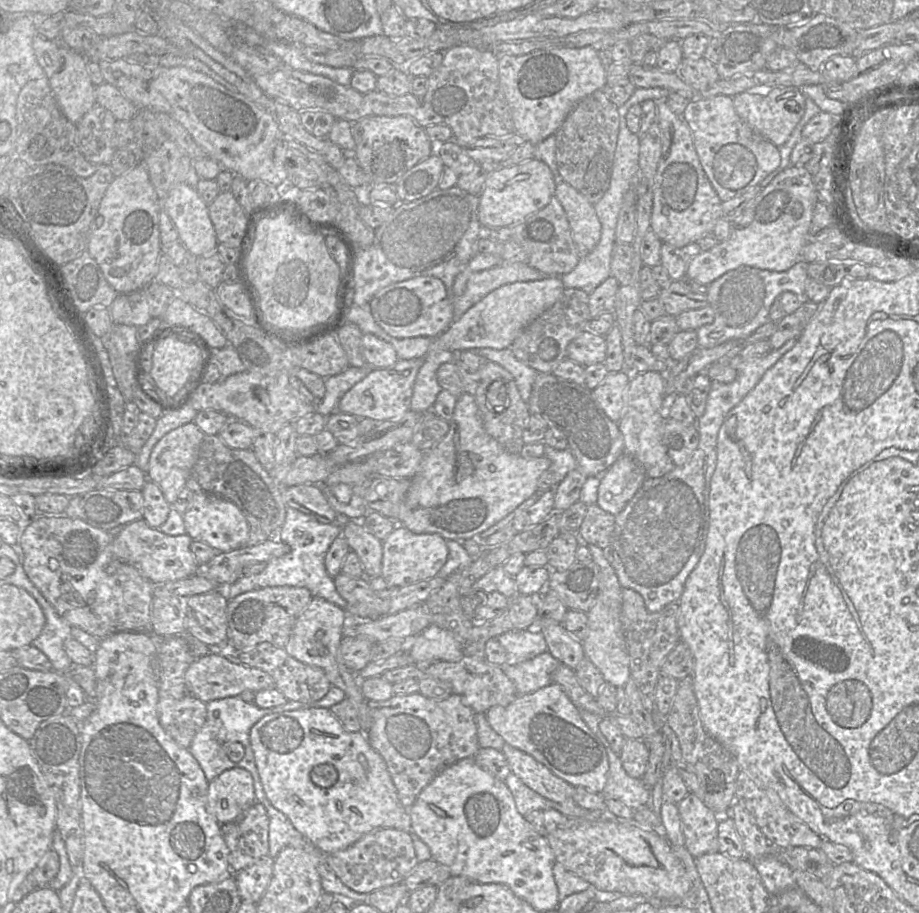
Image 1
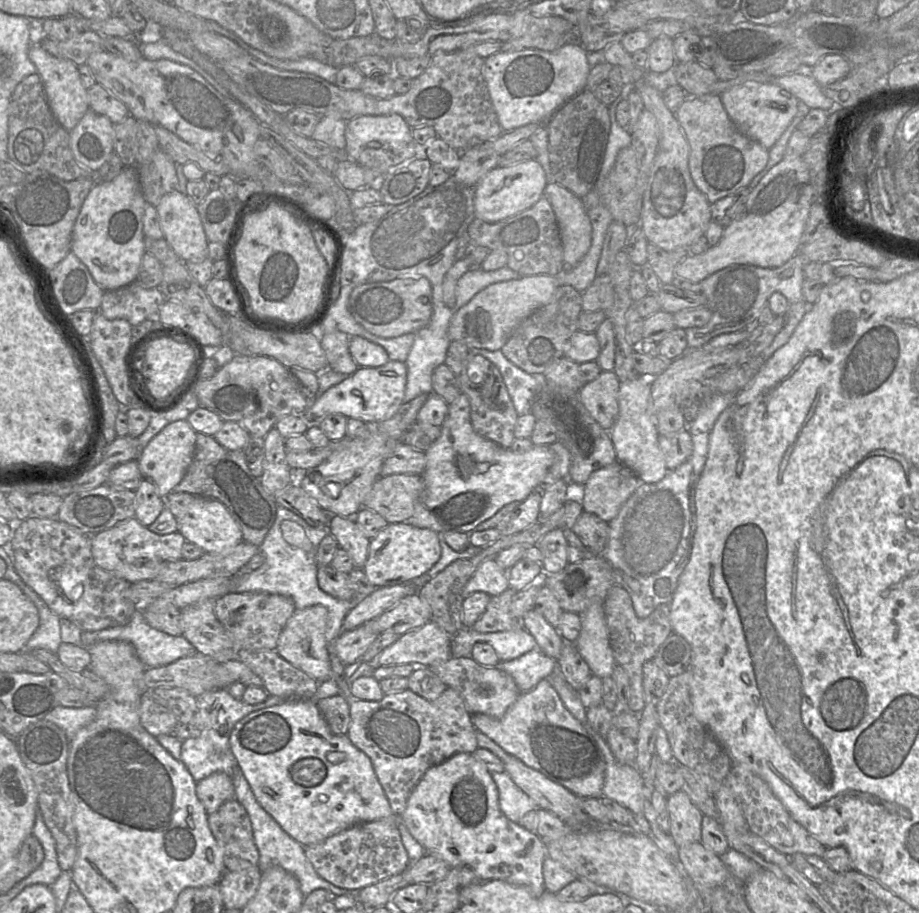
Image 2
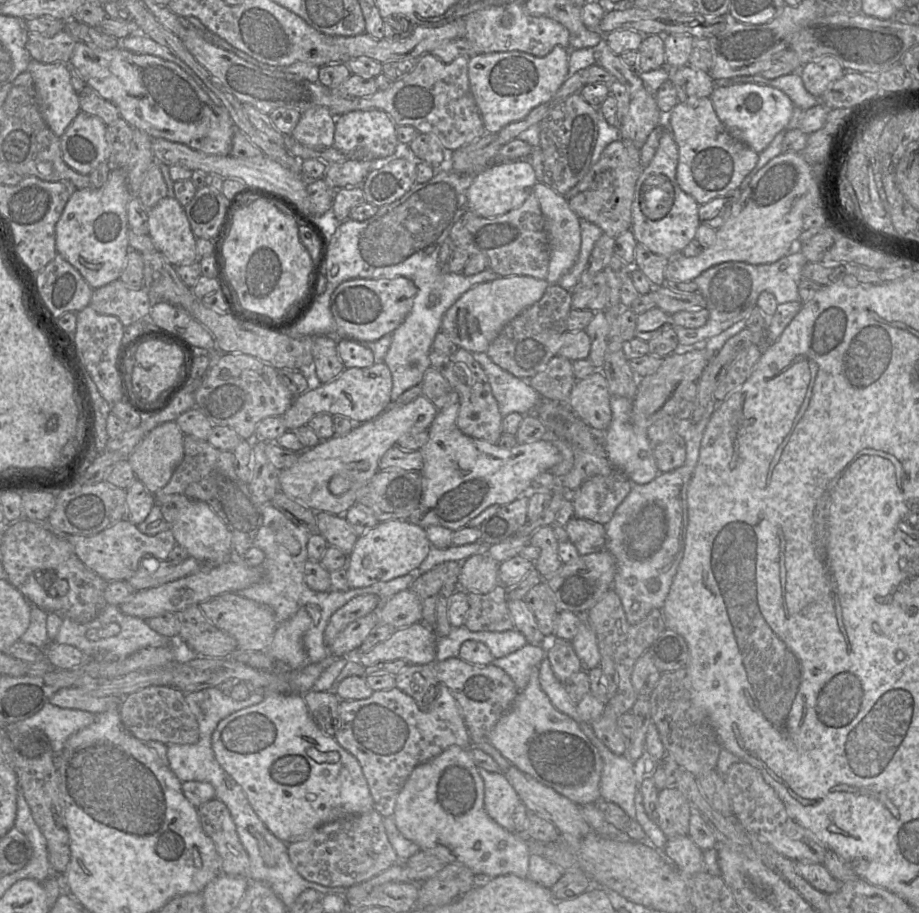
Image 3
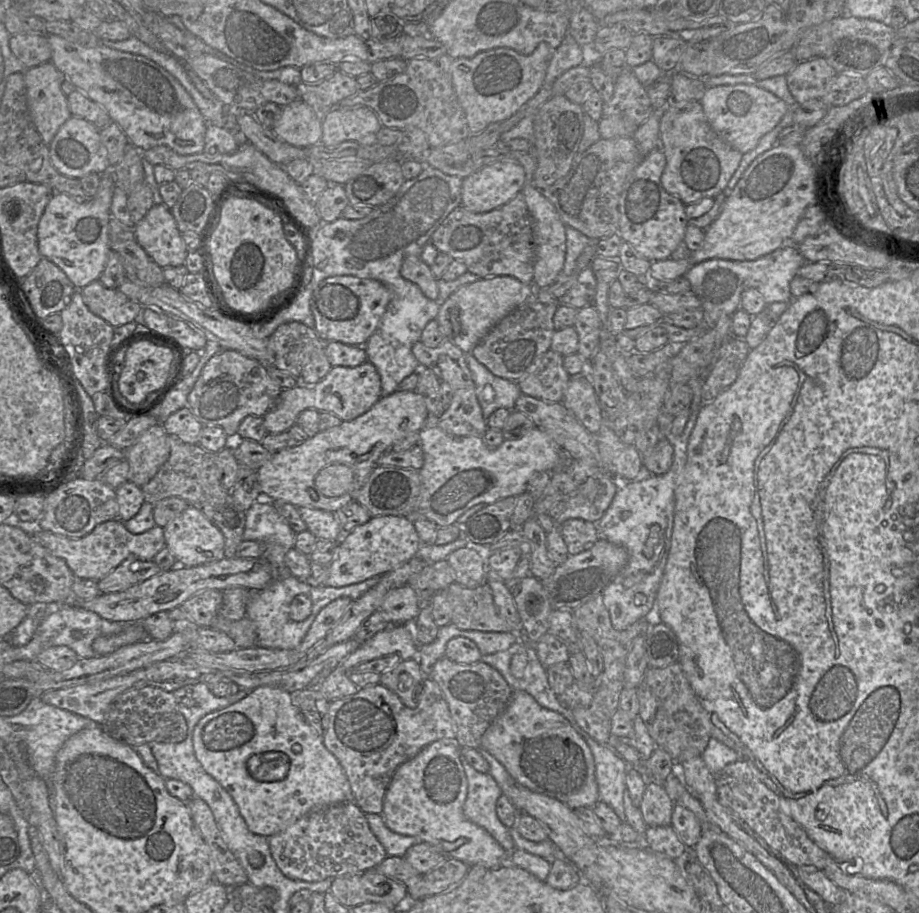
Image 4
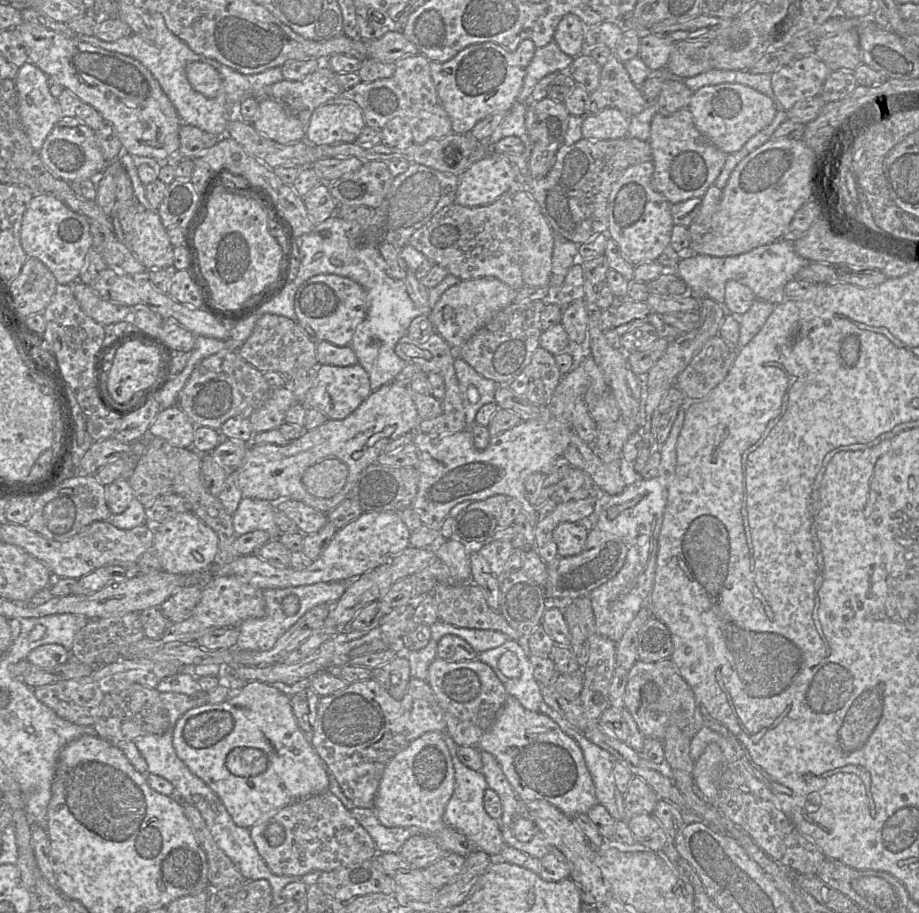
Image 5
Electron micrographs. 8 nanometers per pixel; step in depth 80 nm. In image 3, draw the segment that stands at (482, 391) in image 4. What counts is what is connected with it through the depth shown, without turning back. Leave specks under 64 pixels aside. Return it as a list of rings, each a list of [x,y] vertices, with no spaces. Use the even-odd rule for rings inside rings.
[[[486,352],[473,353],[474,359],[482,366],[498,402],[502,416],[510,413],[522,415],[532,413],[540,396],[527,380],[517,378],[496,365]]]

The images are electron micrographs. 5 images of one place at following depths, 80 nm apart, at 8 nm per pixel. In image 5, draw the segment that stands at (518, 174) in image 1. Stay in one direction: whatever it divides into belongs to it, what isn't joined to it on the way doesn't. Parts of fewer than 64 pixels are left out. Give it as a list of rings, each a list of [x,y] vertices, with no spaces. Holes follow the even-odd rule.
[[[488,154],[461,174],[455,203],[467,207],[491,204],[508,192],[515,181],[510,163]]]

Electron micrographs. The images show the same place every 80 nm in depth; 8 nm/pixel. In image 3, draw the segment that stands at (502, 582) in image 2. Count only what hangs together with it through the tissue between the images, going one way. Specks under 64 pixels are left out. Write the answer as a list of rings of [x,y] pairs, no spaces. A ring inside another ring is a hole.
[[[486,553],[475,554],[461,562],[458,578],[460,590],[486,594],[499,584],[498,563]]]

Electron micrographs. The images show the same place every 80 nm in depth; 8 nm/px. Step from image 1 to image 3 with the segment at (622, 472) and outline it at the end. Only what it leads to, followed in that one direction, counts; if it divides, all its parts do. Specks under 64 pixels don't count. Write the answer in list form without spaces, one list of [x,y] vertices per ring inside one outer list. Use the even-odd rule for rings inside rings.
[[[615,467],[608,474],[592,476],[574,494],[573,517],[605,525],[632,486],[630,479]]]

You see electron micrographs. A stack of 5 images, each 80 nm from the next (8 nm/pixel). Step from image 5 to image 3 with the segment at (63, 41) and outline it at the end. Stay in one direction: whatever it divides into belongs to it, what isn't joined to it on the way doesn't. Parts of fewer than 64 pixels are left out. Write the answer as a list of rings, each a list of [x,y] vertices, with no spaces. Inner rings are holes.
[[[78,42],[68,62],[87,86],[95,89],[104,99],[114,103],[121,118],[135,130],[147,133],[152,139],[163,138],[184,144],[194,150],[216,155],[229,155],[235,127],[225,107],[185,65],[181,66],[152,55],[135,54],[122,48],[102,50]]]

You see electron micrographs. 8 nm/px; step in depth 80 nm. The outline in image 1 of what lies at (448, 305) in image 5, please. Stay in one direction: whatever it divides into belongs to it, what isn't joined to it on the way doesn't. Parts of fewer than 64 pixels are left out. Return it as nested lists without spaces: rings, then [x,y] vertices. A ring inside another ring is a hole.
[[[559,277],[514,282],[495,289],[455,319],[445,332],[434,338],[431,350],[459,352],[478,348],[509,348],[525,326],[551,308],[561,297],[565,286]]]

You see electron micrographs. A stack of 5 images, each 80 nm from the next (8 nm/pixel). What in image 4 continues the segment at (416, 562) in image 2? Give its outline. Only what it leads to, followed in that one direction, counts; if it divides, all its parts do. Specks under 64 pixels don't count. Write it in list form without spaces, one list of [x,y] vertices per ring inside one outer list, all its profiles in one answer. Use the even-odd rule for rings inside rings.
[[[376,516],[339,540],[336,555],[326,567],[313,566],[313,574],[306,583],[330,587],[345,587],[364,582],[398,568],[418,555],[422,542],[413,522],[406,517]]]

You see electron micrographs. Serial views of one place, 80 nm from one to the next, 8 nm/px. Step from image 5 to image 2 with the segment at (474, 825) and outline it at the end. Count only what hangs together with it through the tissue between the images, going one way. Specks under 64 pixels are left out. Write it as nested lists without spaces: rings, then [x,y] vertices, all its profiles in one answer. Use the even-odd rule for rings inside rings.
[[[505,771],[491,773],[491,776],[498,789],[499,808],[507,819],[519,823],[527,812],[538,810],[536,803],[513,782]]]

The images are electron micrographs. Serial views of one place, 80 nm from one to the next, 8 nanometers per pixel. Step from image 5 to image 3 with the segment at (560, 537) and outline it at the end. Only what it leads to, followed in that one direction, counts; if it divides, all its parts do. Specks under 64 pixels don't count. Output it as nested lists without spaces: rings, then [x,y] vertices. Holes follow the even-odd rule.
[[[575,518],[564,526],[569,542],[576,547],[580,555],[591,554],[605,548],[605,527],[603,524]]]

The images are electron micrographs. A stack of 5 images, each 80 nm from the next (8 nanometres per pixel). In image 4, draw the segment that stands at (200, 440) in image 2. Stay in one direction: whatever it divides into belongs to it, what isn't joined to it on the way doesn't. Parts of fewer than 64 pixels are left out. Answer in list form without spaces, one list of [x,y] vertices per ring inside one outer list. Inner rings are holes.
[[[169,436],[170,454],[155,476],[141,488],[144,501],[155,504],[168,497],[184,499],[188,506],[199,509],[224,536],[225,558],[236,557],[236,549],[243,541],[246,512],[240,510],[221,482],[221,473],[216,465],[216,452],[210,452],[198,444],[187,444],[177,436]]]

